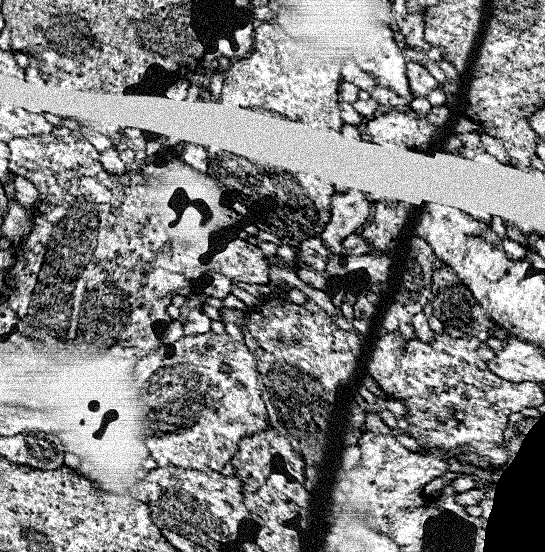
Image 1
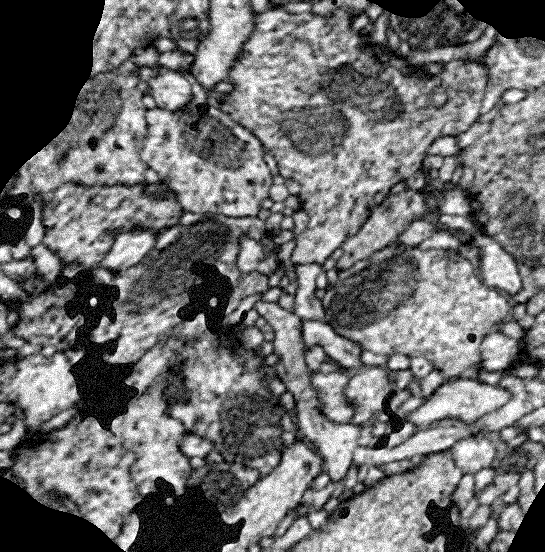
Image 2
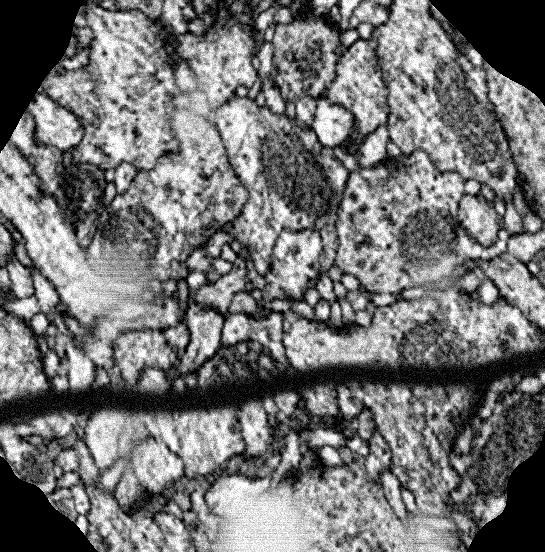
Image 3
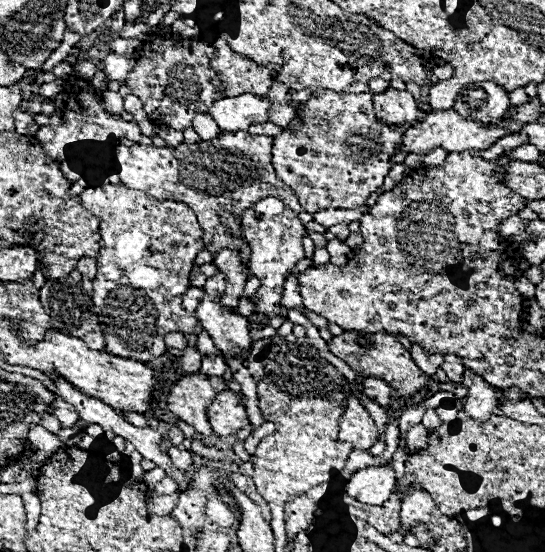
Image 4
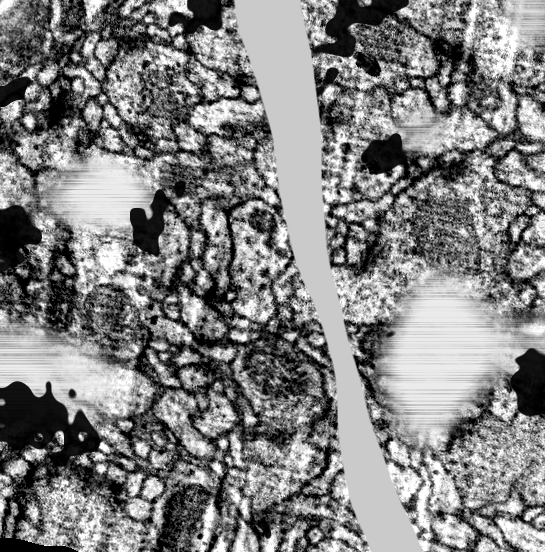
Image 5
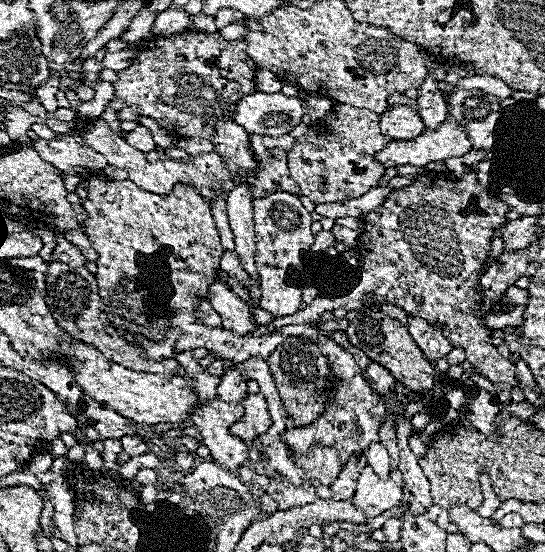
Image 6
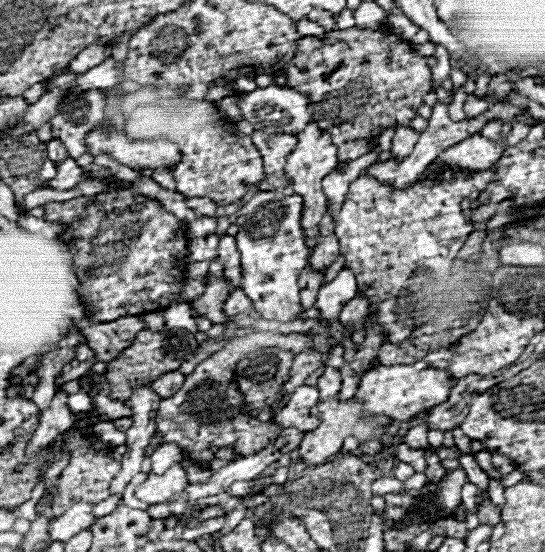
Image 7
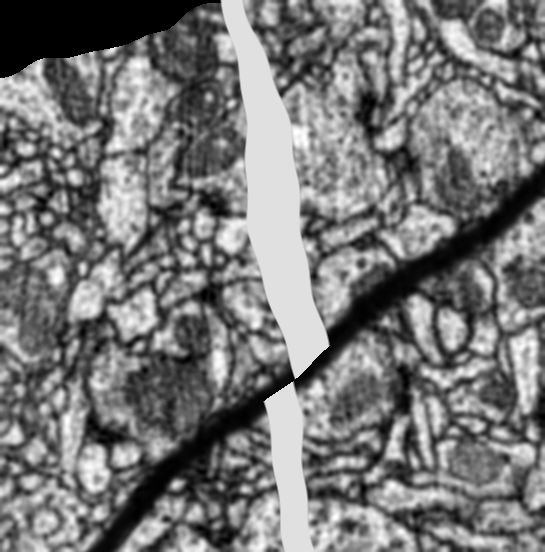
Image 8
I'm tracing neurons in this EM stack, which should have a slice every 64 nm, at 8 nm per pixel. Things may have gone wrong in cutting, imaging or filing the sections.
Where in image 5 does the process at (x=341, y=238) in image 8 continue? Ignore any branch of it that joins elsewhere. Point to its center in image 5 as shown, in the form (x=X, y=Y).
(x=202, y=285)

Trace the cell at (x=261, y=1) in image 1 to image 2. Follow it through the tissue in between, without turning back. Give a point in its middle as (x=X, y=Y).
(x=534, y=306)

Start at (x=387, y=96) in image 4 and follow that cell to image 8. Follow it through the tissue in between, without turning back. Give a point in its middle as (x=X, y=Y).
(x=452, y=327)

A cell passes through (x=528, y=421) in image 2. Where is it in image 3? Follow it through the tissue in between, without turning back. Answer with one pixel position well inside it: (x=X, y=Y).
(x=79, y=495)

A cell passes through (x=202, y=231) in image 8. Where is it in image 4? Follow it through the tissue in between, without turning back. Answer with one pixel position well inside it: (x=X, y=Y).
(x=194, y=296)

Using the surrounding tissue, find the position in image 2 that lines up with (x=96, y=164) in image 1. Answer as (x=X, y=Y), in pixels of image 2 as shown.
(x=438, y=135)

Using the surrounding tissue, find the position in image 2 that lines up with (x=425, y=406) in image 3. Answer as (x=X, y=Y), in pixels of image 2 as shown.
(x=409, y=109)

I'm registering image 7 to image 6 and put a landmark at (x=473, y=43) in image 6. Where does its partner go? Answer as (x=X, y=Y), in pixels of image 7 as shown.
(x=78, y=38)

